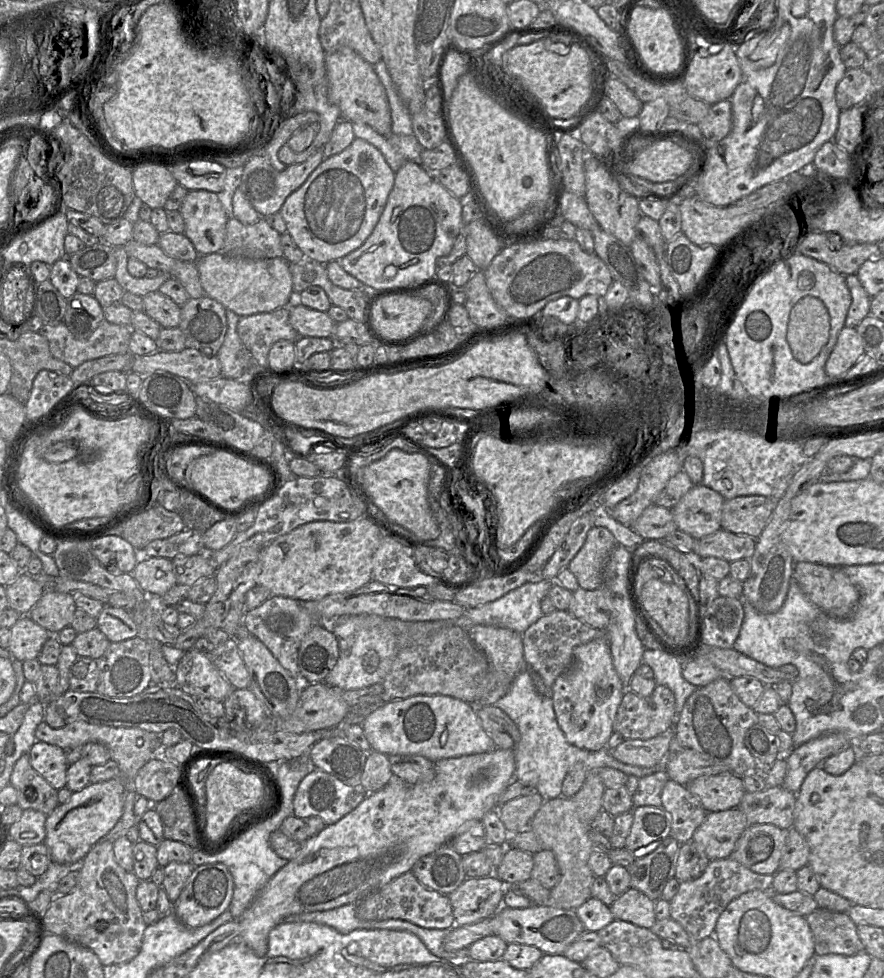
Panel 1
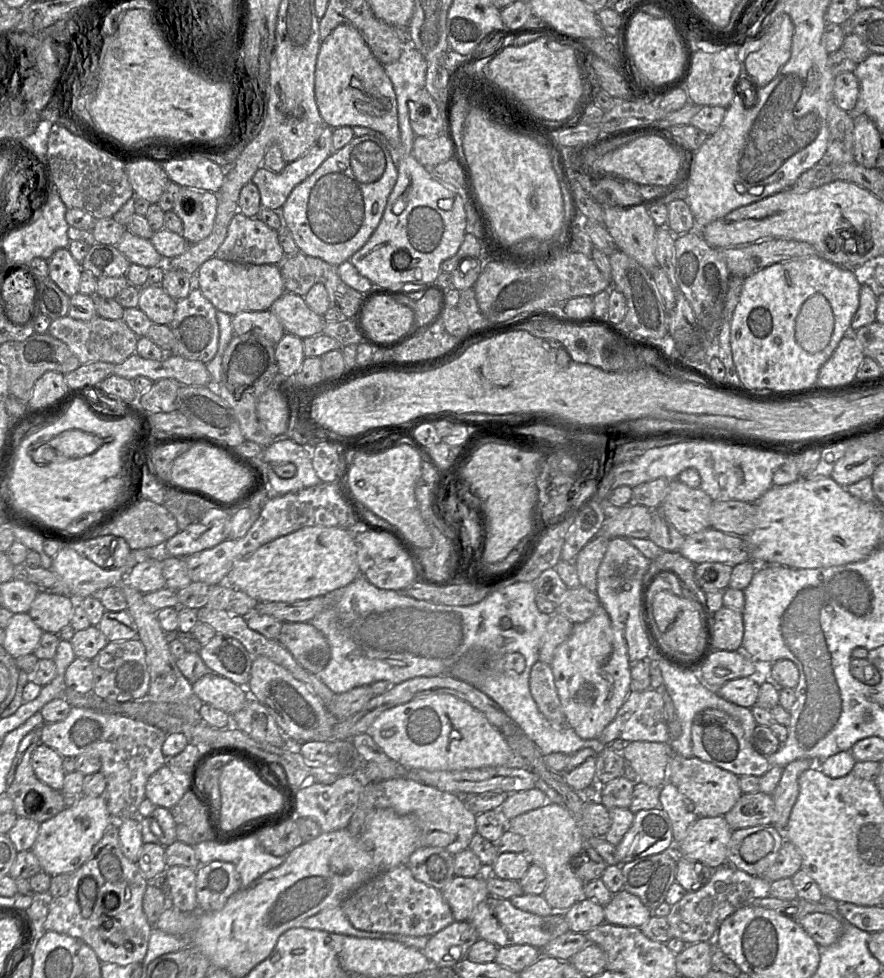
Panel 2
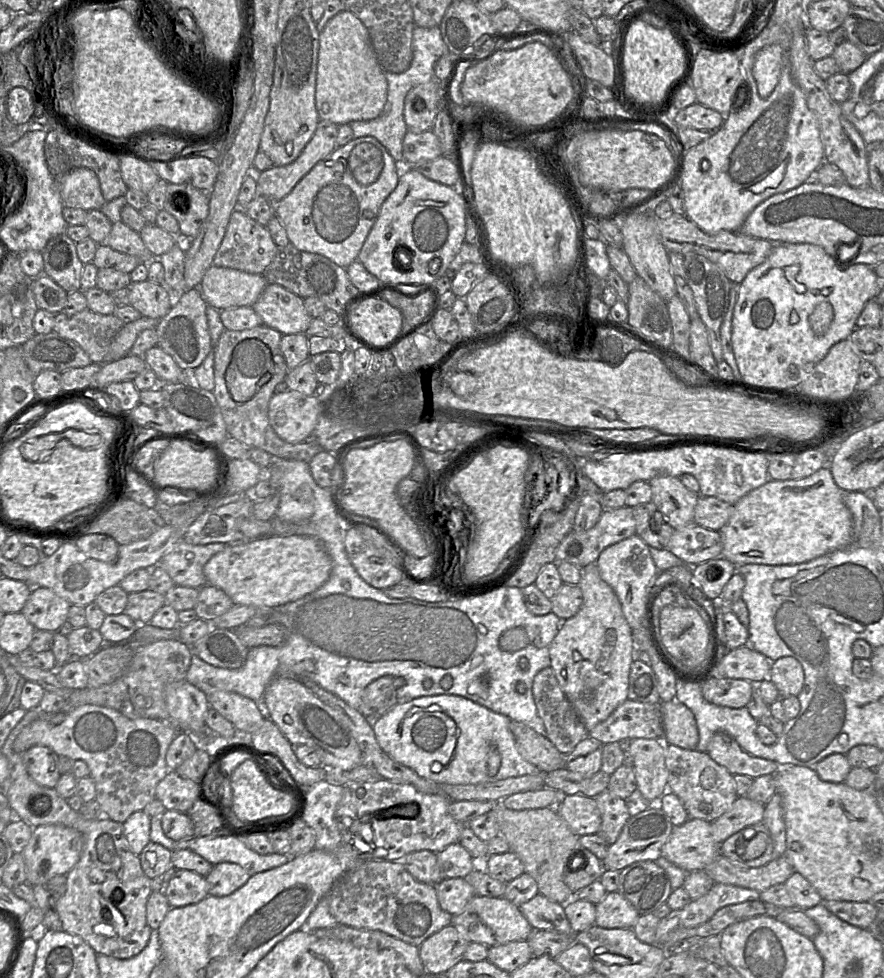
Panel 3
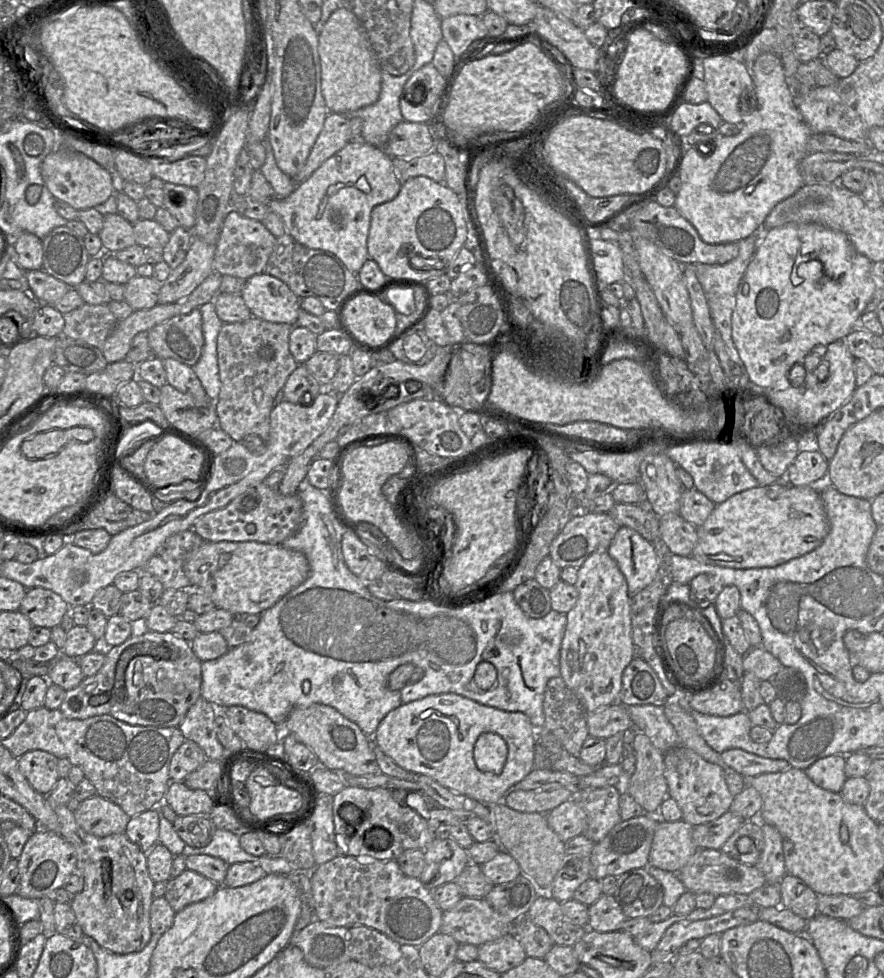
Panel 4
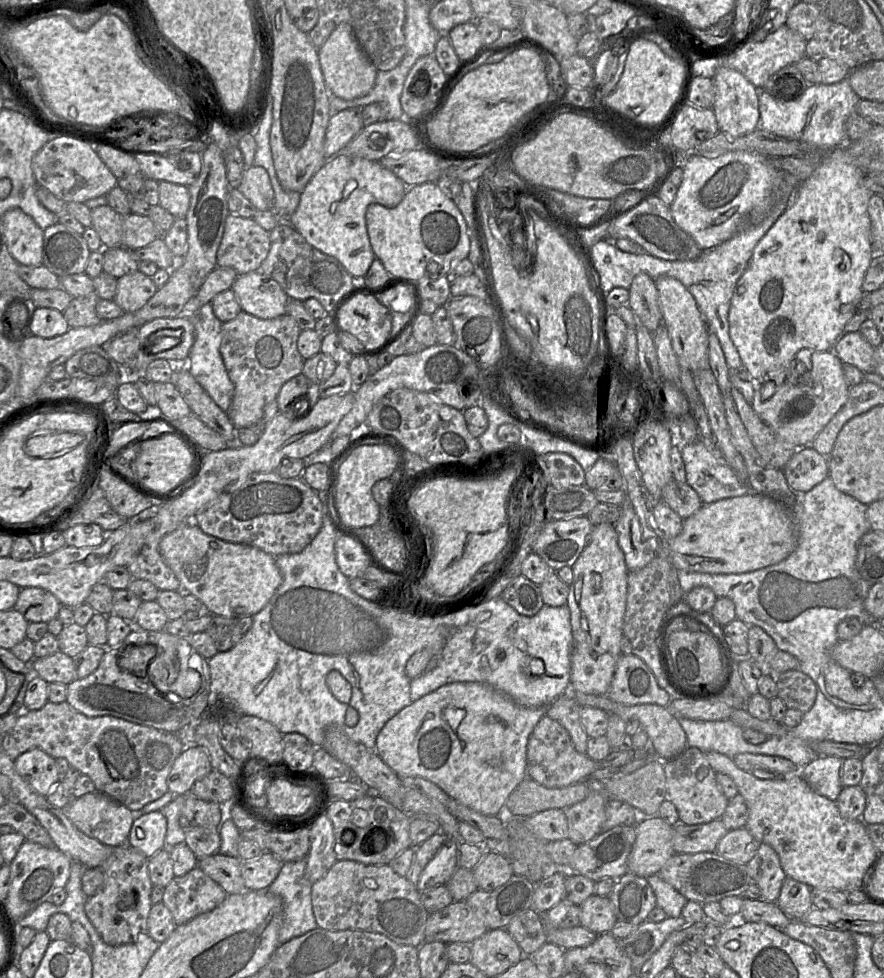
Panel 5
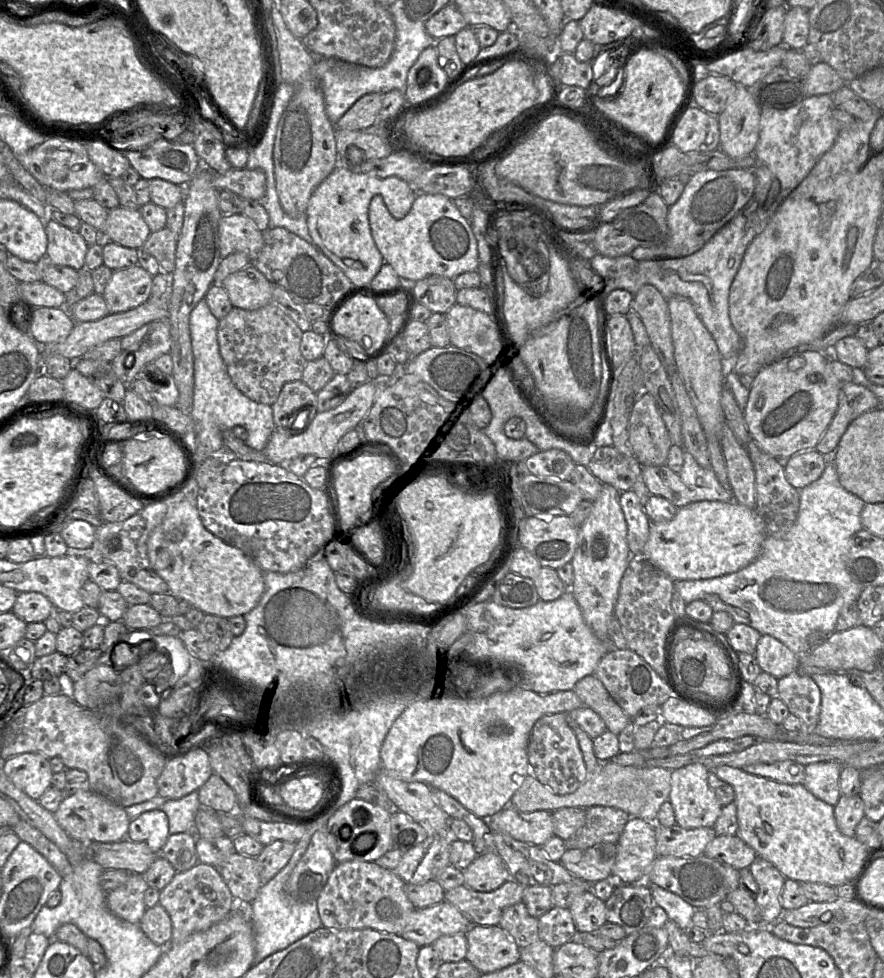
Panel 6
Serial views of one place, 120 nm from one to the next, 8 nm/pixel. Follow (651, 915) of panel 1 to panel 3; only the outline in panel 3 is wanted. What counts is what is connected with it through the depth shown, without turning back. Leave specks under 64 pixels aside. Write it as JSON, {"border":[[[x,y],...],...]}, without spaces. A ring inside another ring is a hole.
{"border":[[[618,891],[606,894],[596,904],[595,925],[605,929],[625,929],[634,926],[640,917],[634,906]]]}

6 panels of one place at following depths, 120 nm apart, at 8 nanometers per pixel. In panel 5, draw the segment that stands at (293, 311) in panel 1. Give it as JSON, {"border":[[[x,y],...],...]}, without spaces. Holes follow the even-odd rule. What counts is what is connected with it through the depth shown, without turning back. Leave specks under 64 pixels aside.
{"border":[[[260,269],[239,274],[231,287],[242,311],[259,319],[286,314],[290,300],[281,286]]]}

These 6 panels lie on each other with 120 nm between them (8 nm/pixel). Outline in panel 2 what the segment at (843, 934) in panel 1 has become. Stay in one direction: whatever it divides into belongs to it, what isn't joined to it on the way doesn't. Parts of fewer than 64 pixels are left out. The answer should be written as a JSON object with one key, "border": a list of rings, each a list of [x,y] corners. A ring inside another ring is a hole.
{"border":[[[810,913],[798,922],[818,946],[836,943],[843,933],[843,924],[828,913]]]}

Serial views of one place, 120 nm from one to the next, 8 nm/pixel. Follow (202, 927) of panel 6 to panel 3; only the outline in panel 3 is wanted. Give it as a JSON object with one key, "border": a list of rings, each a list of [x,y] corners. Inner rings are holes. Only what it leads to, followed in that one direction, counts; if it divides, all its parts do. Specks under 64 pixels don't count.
{"border":[[[186,869],[176,870],[165,895],[170,908],[196,904],[208,896],[206,878]]]}

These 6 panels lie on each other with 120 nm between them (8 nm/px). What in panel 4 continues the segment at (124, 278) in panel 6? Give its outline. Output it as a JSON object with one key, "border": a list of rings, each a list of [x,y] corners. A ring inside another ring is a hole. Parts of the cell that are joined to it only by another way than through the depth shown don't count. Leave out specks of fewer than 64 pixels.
{"border":[[[136,275],[124,284],[124,301],[134,310],[153,308],[158,304],[162,283],[153,279],[152,276]]]}

